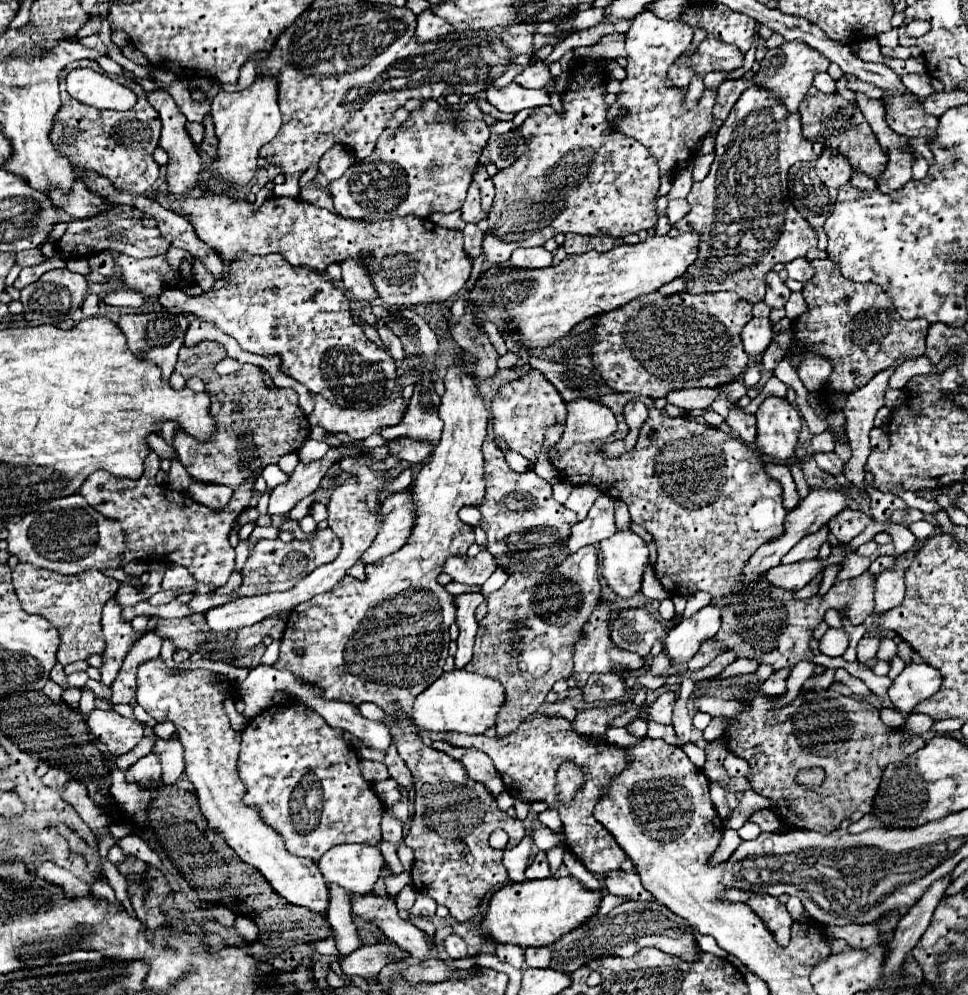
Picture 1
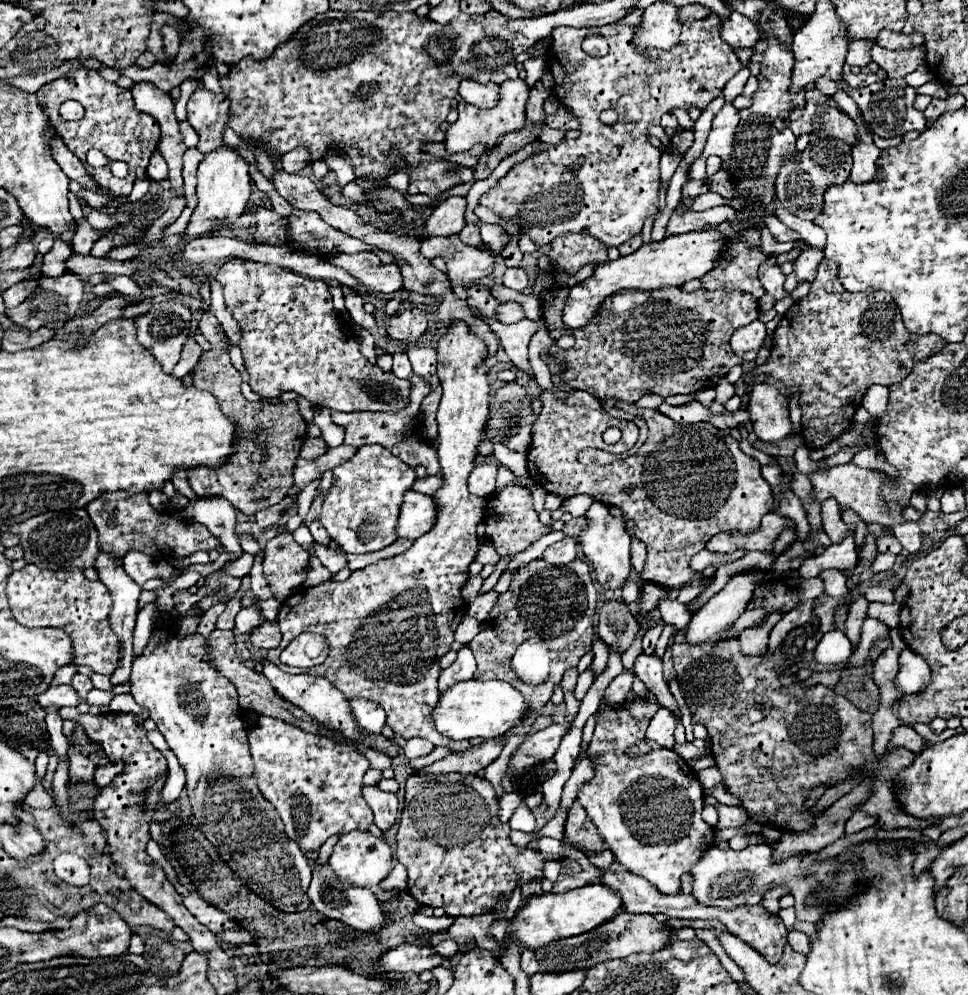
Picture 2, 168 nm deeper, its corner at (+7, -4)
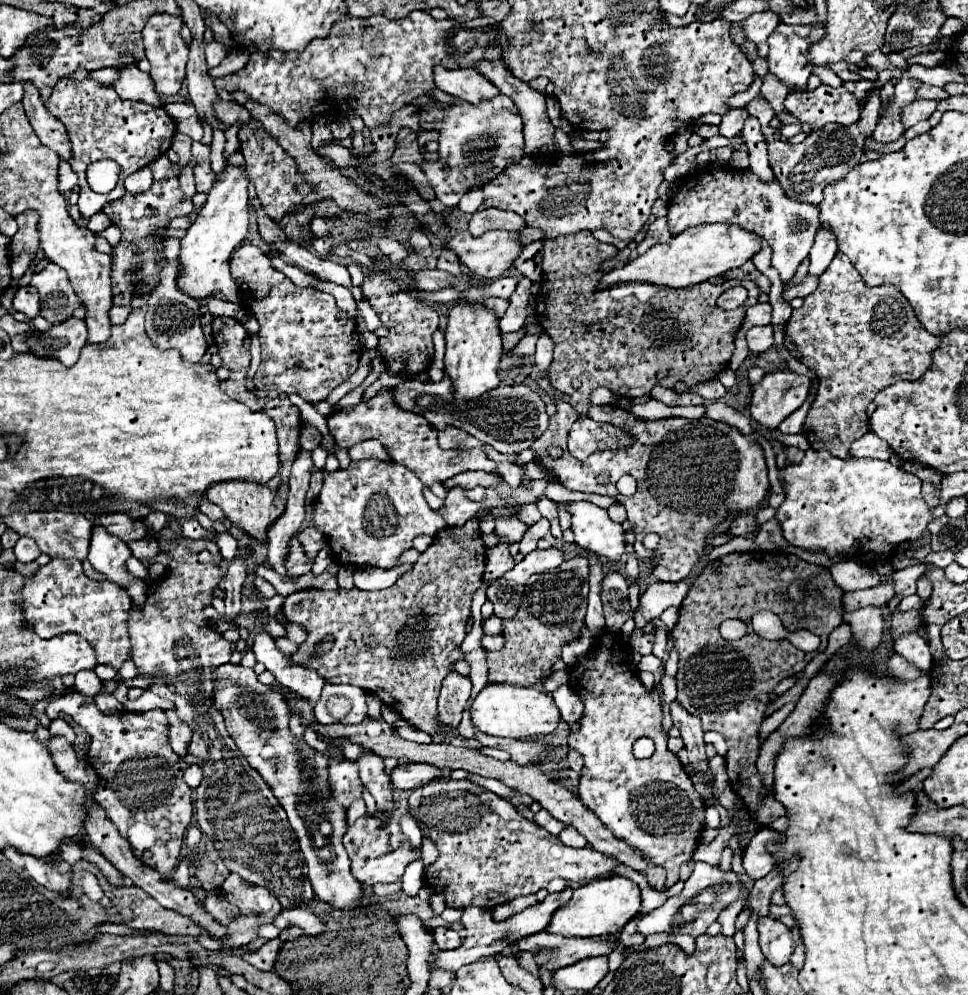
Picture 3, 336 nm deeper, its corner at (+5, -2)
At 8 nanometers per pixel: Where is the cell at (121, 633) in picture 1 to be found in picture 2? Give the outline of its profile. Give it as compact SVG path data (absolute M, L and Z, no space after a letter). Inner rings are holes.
M103 550L99 552L99 560L95 560L95 570L99 574L99 580L111 592L113 610L111 610L109 622L111 622L113 632L121 640L121 666L111 674L111 682L113 684L125 684L125 682L129 682L129 666L133 662L133 630L135 630L135 620L137 620L137 612L139 612L141 586L135 584L135 580L131 576L127 576L127 572L123 570L123 562L119 560L119 556L111 556L111 552L103 552Z

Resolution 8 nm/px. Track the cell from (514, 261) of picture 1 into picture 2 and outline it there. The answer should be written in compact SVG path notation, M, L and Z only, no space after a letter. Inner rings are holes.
M509 268L503 276L503 284L507 288L513 288L517 292L521 292L527 284L529 284L529 278L527 278L527 272L523 268Z

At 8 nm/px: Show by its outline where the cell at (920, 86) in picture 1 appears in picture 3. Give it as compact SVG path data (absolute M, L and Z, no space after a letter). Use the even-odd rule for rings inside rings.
M915 100L903 108L903 124L905 128L911 128L913 124L927 120L935 112L937 102L935 100Z

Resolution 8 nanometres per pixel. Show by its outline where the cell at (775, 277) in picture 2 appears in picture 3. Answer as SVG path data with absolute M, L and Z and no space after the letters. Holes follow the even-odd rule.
M717 164L701 166L677 182L677 194L669 202L667 220L671 234L681 234L685 228L701 226L705 222L729 222L763 236L773 250L771 264L783 282L789 282L797 266L807 258L813 238L819 230L817 206L793 202L785 196L775 180L771 184L765 184L751 172Z

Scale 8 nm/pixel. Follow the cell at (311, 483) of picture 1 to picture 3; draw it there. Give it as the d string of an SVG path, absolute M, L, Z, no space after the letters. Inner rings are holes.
M363 440L363 442L357 442L357 444L351 446L347 452L349 452L351 462L359 462L359 460L365 460L365 458L389 460L385 448L383 448L381 442L377 442L377 440Z

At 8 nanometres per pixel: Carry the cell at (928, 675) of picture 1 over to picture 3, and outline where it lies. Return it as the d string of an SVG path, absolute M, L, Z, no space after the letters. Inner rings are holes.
M909 634L909 636L901 636L893 650L897 654L901 654L907 662L911 662L913 666L917 666L921 670L921 674L929 674L933 660L931 660L931 652L927 642L919 636L919 634Z

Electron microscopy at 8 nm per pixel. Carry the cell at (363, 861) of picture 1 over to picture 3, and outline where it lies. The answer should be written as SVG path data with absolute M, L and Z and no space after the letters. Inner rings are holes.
M361 816L353 826L347 828L343 846L351 858L353 876L367 886L373 886L377 882L395 882L399 876L403 876L405 866L413 860L413 852L399 824L393 818L385 816Z

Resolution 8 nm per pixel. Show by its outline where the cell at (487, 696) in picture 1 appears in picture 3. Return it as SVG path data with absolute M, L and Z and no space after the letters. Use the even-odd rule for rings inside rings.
M487 684L477 694L477 698L473 698L469 712L471 712L471 722L479 732L485 732L491 736L509 736L519 740L553 732L561 718L549 694L539 692L537 688L525 688L525 686L513 686L513 684Z

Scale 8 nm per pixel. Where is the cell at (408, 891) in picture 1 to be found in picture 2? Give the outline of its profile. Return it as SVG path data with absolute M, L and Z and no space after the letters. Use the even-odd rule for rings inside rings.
M415 912L413 914L413 922L417 926L433 933L448 929L454 921L455 918L446 915L435 917L425 916L423 914L419 914L419 912Z

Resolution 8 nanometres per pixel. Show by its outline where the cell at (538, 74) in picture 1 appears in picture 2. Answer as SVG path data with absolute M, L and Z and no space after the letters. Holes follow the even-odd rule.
M507 80L501 84L501 90L499 90L499 102L495 108L491 110L481 110L481 108L475 108L471 104L465 104L465 102L459 102L457 110L459 110L459 118L457 122L453 122L449 128L447 128L447 138L445 138L445 150L449 154L457 154L457 152L467 152L471 150L475 144L481 144L485 146L487 150L495 148L503 136L507 132L517 132L523 128L525 124L525 104L529 100L529 90L527 90L527 84L523 80Z

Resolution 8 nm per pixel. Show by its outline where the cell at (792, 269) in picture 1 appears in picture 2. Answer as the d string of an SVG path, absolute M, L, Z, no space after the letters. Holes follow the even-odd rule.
M807 246L799 258L793 262L793 270L795 270L795 276L799 280L799 288L793 292L793 298L803 298L807 294L807 288L811 286L811 282L815 280L815 274L817 274L817 266L821 264L823 260L823 250L819 248L813 248L813 246Z

